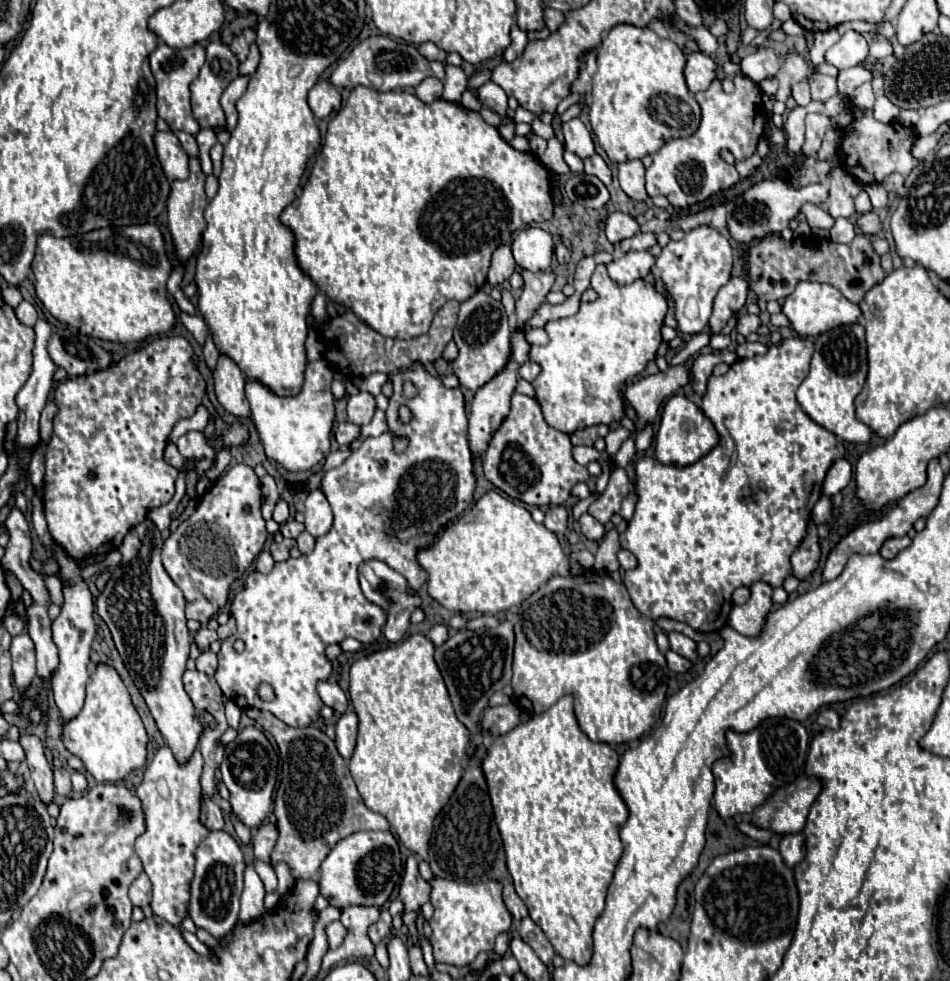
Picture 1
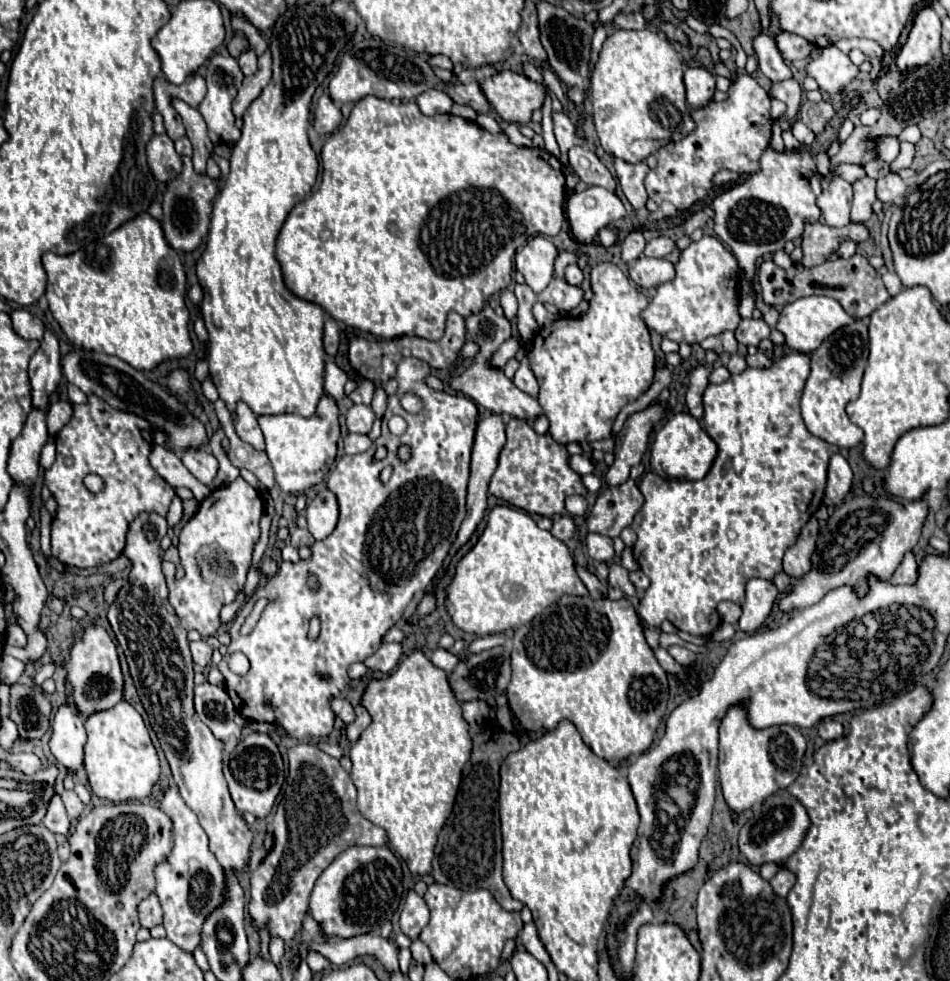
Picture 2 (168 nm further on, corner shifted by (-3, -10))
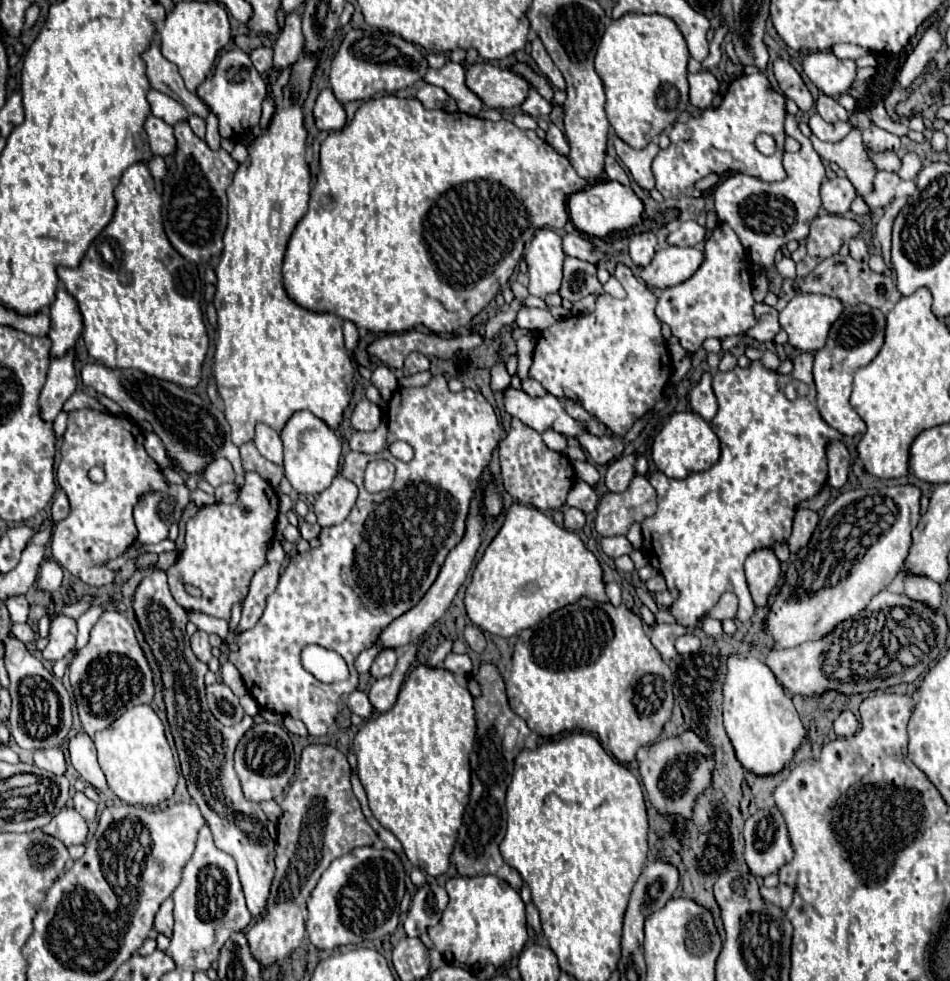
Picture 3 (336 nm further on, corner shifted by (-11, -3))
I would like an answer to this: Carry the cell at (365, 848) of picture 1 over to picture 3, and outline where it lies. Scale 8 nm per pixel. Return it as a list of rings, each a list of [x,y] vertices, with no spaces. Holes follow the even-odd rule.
[[[361,846],[333,860],[307,900],[307,934],[311,944],[319,950],[333,950],[349,942],[377,940],[391,934],[399,922],[405,878],[401,856],[389,848],[379,850],[375,846]]]

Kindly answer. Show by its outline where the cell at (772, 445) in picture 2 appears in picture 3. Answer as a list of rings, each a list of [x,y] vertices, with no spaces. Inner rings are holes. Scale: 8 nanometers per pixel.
[[[803,352],[793,358],[793,372],[789,376],[777,374],[755,360],[747,368],[733,368],[729,372],[715,372],[713,392],[717,396],[717,416],[711,420],[713,432],[721,440],[721,458],[705,472],[691,474],[683,480],[667,478],[663,472],[655,472],[649,482],[657,490],[657,512],[641,522],[643,528],[643,554],[649,564],[663,574],[667,590],[677,590],[677,600],[669,606],[669,612],[679,624],[697,624],[707,610],[711,610],[723,592],[733,592],[739,598],[737,620],[751,620],[755,606],[751,606],[751,594],[747,588],[743,562],[747,556],[761,548],[775,548],[789,540],[797,504],[815,498],[827,484],[827,446],[843,436],[829,428],[815,404],[813,388],[813,356]],[[787,380],[801,380],[809,386],[809,394],[801,400],[787,400],[783,394]]]

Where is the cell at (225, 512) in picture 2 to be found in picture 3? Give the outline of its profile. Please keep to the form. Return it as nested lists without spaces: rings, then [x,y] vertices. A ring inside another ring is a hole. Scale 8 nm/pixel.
[[[247,472],[235,504],[215,502],[203,506],[187,522],[185,550],[167,570],[171,594],[187,612],[195,610],[213,618],[229,620],[233,604],[245,598],[249,580],[253,572],[265,564],[265,548],[275,534],[273,522],[277,518],[279,498],[277,492],[269,490],[273,490],[269,482],[255,472]],[[187,588],[195,588],[195,594]]]

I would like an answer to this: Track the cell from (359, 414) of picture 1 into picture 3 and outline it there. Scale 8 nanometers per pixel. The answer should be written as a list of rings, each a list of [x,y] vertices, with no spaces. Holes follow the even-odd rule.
[[[363,398],[353,410],[353,416],[351,416],[353,428],[355,430],[375,430],[379,422],[381,422],[381,408],[375,402]]]

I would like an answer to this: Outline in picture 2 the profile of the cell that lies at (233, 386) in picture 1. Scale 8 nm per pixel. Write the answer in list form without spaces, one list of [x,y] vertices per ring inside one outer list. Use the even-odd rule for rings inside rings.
[[[245,403],[237,405],[235,431],[237,431],[237,435],[239,435],[241,441],[253,445],[257,451],[265,451],[265,441],[263,441],[261,429],[259,429],[257,417],[255,417],[255,413]]]

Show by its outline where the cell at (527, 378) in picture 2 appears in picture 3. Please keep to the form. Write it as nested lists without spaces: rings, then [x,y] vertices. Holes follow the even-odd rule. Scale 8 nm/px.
[[[525,378],[523,380],[523,390],[529,392],[529,396],[545,396],[547,394],[545,388],[537,380],[533,380],[533,378]]]

